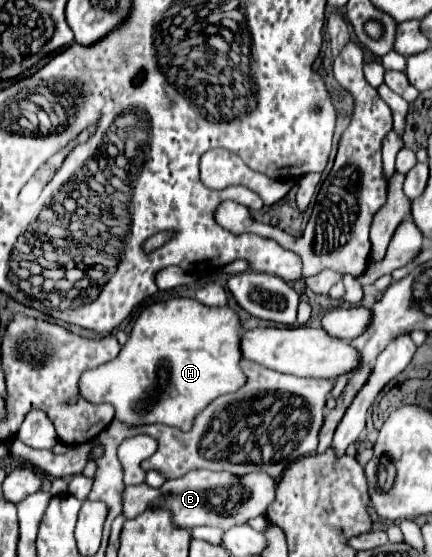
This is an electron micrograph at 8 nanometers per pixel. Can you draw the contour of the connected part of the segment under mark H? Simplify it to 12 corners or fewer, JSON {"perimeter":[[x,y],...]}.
{"perimeter":[[151,304],[81,396],[115,418],[191,430],[237,392],[241,318]]}

